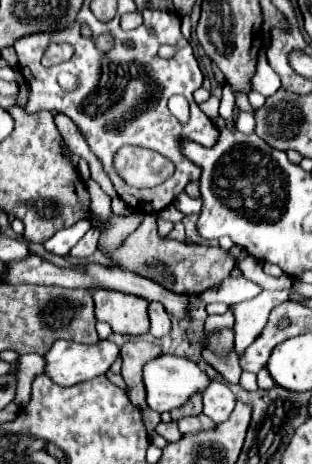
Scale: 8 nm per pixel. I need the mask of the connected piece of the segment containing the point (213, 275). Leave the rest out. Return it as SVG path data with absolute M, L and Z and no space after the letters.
M146 214L142 224L120 244L120 248L108 250L104 254L114 260L114 266L132 270L152 282L160 282L164 288L178 294L196 294L210 286L218 286L226 276L230 276L230 270L234 268L234 260L228 256L226 250L218 246L200 246L160 238L156 230L156 214Z

